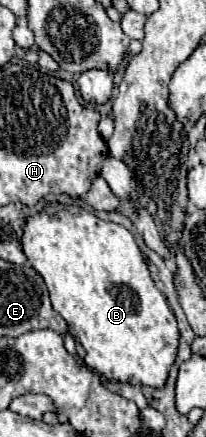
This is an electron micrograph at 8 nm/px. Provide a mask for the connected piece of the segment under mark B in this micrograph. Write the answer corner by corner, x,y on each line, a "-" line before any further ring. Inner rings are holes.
67,205
55,213
37,213
25,221
21,249
31,261
33,269
43,277
53,309
67,321
69,333
75,337
77,355
107,381
141,383
163,387
169,367
177,355
179,329
167,299
155,287
143,253
139,251
133,235
111,221
95,217
91,211

